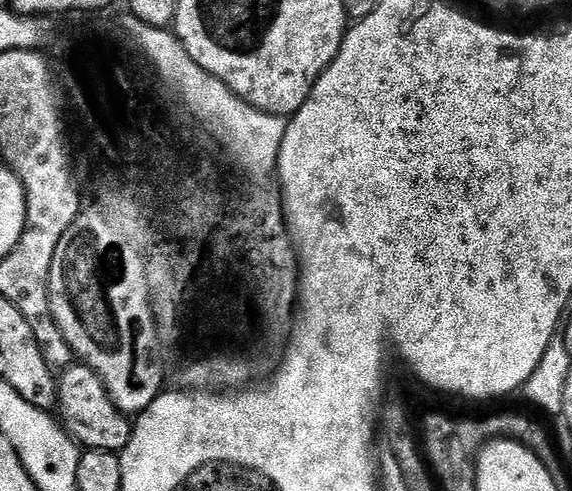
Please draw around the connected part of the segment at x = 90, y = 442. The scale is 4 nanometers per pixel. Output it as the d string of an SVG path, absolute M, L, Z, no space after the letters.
M84 364L64 367L57 378L57 404L60 421L74 442L85 450L106 450L112 454L124 450L135 429L130 415L124 414L113 400L103 380Z

